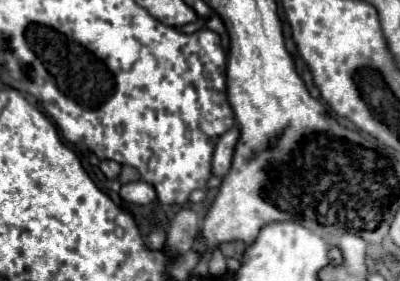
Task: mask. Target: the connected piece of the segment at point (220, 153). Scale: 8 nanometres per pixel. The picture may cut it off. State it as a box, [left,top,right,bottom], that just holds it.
[211,129,237,177]

